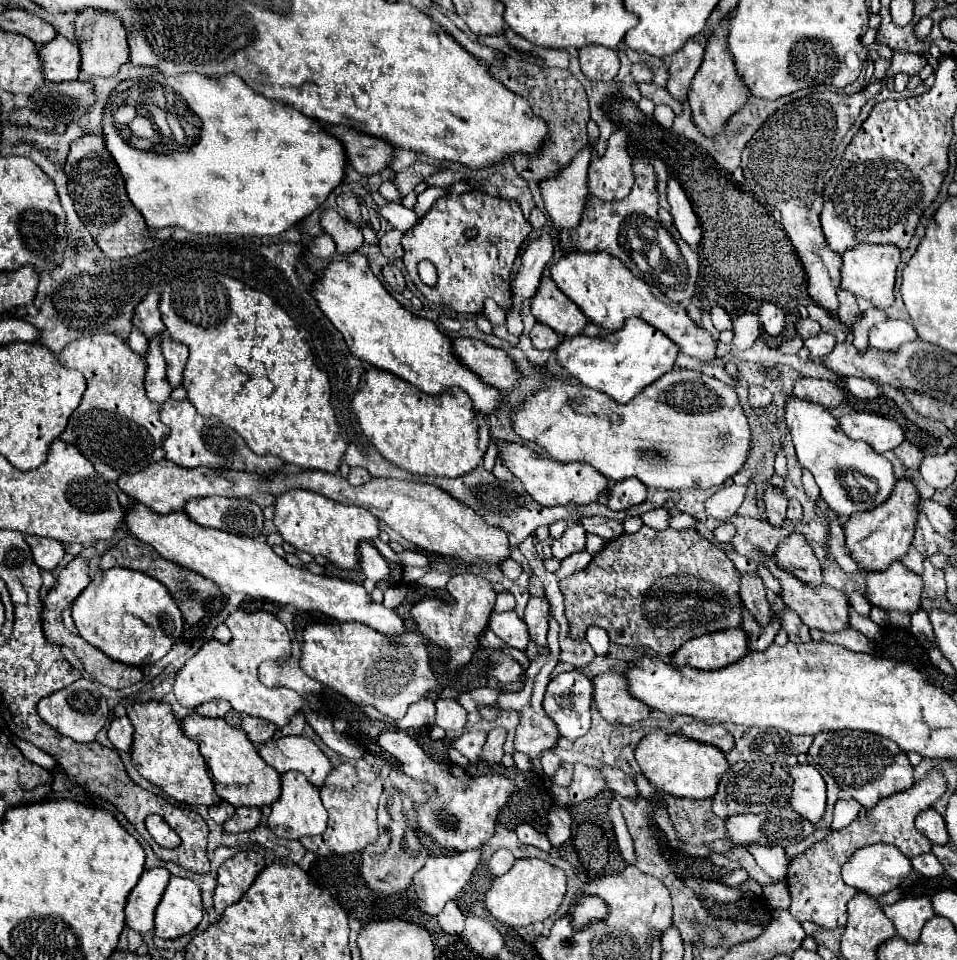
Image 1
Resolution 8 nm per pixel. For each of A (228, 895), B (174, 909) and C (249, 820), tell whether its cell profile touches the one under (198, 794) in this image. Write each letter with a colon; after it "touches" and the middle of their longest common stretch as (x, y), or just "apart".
A: apart
B: apart
C: apart

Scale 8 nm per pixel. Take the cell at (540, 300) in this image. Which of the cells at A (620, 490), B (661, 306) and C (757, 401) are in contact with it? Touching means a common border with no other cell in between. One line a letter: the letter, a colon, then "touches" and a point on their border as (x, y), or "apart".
A: apart
B: touches (569, 299)
C: apart

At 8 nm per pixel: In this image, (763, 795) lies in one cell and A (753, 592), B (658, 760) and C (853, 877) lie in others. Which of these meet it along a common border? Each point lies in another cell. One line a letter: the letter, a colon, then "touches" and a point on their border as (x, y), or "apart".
A: apart
B: touches (719, 781)
C: apart

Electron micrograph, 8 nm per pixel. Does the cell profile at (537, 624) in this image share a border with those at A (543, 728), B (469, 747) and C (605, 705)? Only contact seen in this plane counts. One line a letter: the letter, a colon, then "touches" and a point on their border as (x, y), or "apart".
A: touches (547, 629)
B: apart
C: apart

